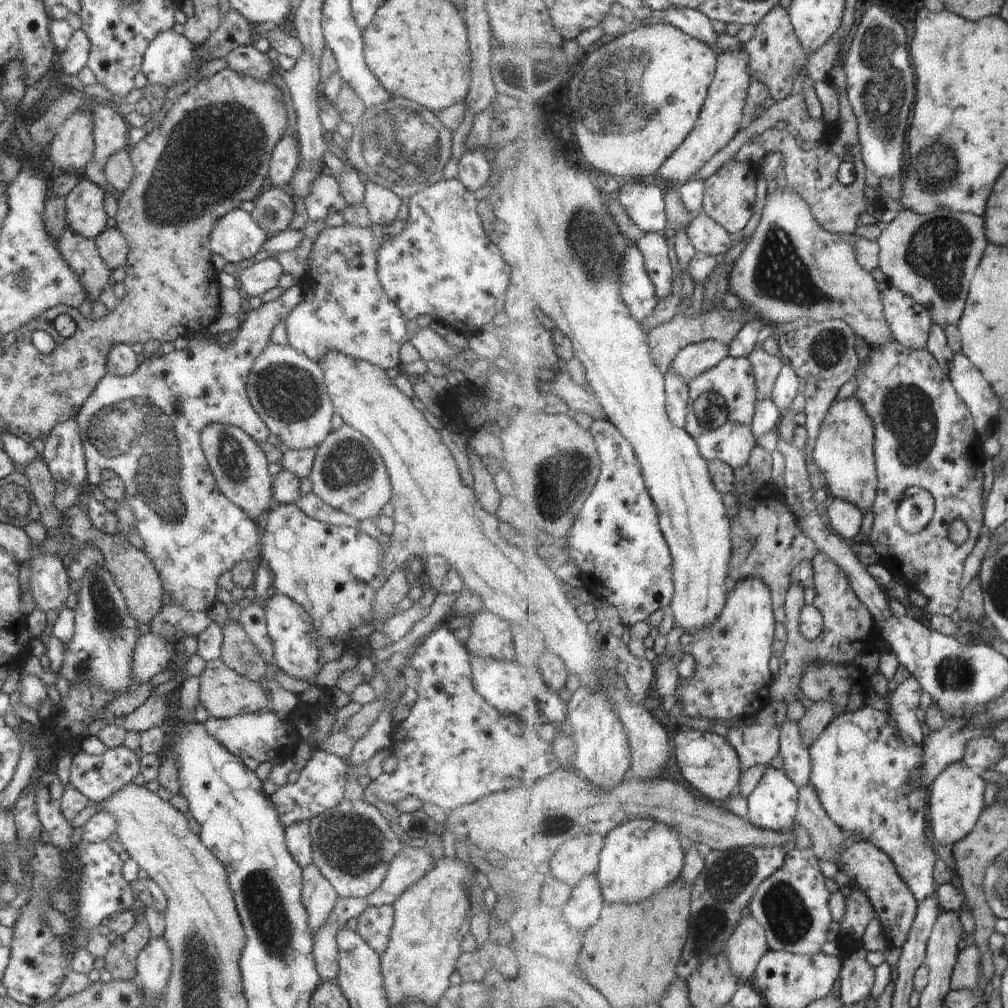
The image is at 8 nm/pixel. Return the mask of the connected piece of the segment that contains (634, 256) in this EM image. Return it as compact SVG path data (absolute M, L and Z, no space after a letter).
M632 246L628 248L628 252L624 252L622 264L618 264L622 270L622 298L626 300L630 312L634 314L634 318L638 322L648 320L656 306L660 304L660 298L656 294L656 284L652 282L652 276L648 272L648 264L646 264L646 256L638 247Z

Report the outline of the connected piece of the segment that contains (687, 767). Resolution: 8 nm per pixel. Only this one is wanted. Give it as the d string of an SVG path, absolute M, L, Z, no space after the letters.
M685 728L676 737L678 764L692 788L714 802L726 802L741 784L743 764L738 749L728 737L713 732Z

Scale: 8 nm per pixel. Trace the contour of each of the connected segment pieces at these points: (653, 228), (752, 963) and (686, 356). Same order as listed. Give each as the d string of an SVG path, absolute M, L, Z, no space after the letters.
M639 180L623 181L614 195L628 218L647 233L664 232L668 225L666 189L658 184L642 184Z
M751 912L736 926L726 948L734 974L750 982L756 978L758 966L770 950L766 929Z
M704 340L686 346L674 361L674 372L688 384L730 357L730 346L720 340Z

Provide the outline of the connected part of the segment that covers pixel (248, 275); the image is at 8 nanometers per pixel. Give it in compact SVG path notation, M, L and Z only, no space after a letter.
M260 256L258 259L247 263L237 276L242 287L241 293L247 296L260 298L263 294L279 286L283 269L273 258Z

